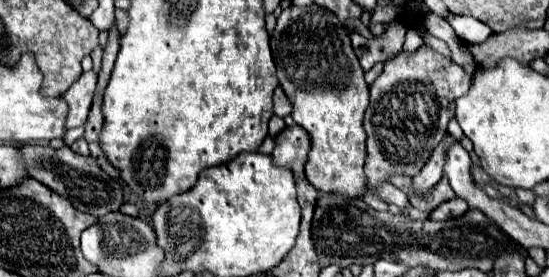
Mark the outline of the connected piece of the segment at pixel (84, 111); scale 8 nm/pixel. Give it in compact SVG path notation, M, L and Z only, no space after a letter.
M85 71L69 89L63 93L63 99L69 103L69 117L67 127L81 127L87 121L91 99L97 85L97 73Z

